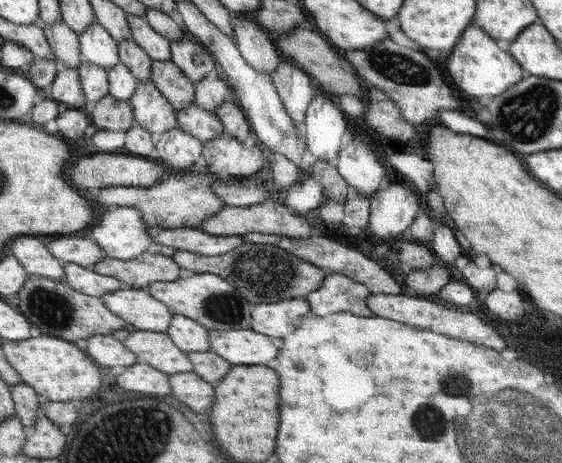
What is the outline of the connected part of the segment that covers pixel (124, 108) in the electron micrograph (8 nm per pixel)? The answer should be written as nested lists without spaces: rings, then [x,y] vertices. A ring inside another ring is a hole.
[[[108,93],[88,107],[91,123],[99,130],[126,132],[136,126],[130,102],[120,102]]]

